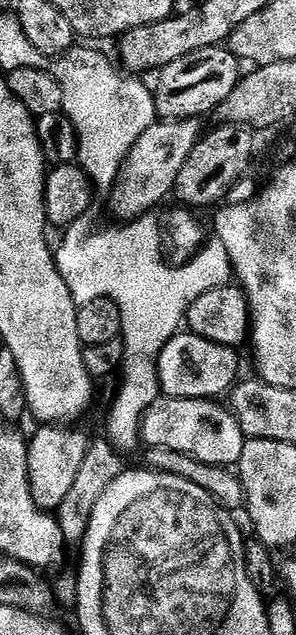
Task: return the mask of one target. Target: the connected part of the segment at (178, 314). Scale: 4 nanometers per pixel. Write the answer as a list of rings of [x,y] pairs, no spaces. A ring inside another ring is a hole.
[[[148,213],[144,216],[140,216],[138,219],[134,221],[122,222],[119,224],[113,224],[114,226],[103,226],[102,223],[98,222],[95,225],[88,224],[89,222],[83,223],[80,229],[76,231],[76,243],[73,246],[66,246],[62,250],[62,254],[60,253],[60,265],[61,272],[63,274],[63,281],[66,282],[66,286],[70,289],[71,297],[74,298],[74,302],[77,307],[85,305],[86,302],[92,302],[95,298],[100,298],[102,296],[110,297],[110,299],[114,302],[116,306],[118,306],[119,314],[122,317],[122,326],[121,326],[121,339],[124,341],[124,354],[123,354],[123,362],[121,364],[120,378],[122,378],[122,382],[120,384],[120,390],[112,404],[112,408],[108,414],[108,420],[106,422],[106,433],[104,433],[105,439],[108,444],[111,445],[116,452],[121,455],[127,456],[137,450],[138,446],[141,447],[142,444],[142,431],[143,431],[143,419],[144,417],[157,405],[159,398],[161,397],[161,388],[160,388],[160,380],[159,380],[159,368],[158,362],[161,356],[161,352],[163,348],[166,346],[167,342],[174,337],[183,322],[185,321],[187,312],[189,310],[189,306],[193,304],[193,302],[197,301],[198,298],[202,296],[202,294],[206,294],[208,290],[212,289],[220,289],[227,287],[234,278],[234,273],[232,270],[232,263],[230,262],[230,256],[226,251],[226,244],[222,242],[221,239],[211,237],[207,239],[203,245],[199,249],[199,251],[191,257],[188,261],[175,264],[168,261],[167,251],[163,248],[164,245],[167,244],[168,240],[162,244],[161,242],[161,232],[159,227],[156,227],[156,218],[153,213]]]

